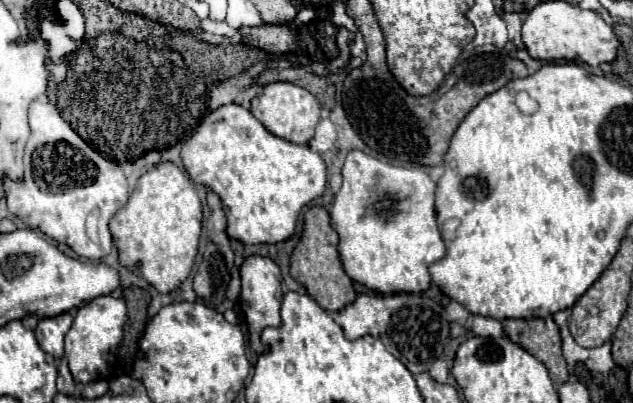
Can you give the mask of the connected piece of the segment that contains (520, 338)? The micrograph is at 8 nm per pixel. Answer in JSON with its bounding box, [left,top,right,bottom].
[502,318,568,384]

